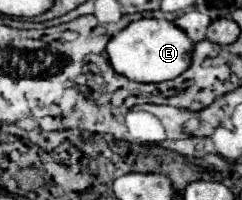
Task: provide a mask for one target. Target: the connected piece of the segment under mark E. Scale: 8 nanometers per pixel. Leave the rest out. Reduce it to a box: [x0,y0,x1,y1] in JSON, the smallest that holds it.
[106,18,194,84]

